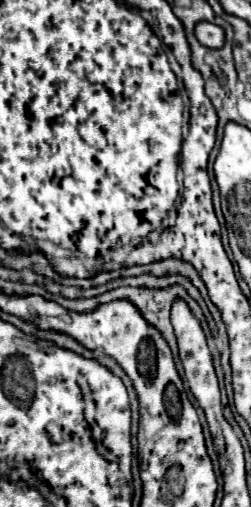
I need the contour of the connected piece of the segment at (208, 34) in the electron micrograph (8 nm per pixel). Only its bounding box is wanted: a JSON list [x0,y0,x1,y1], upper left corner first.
[194,22,224,48]

